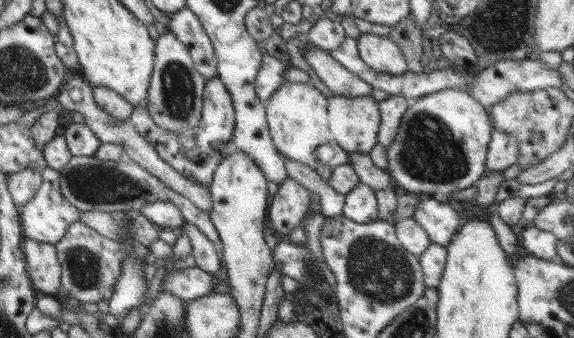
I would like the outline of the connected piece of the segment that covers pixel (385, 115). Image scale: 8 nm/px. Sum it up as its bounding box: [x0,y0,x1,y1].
[378,96,410,149]

